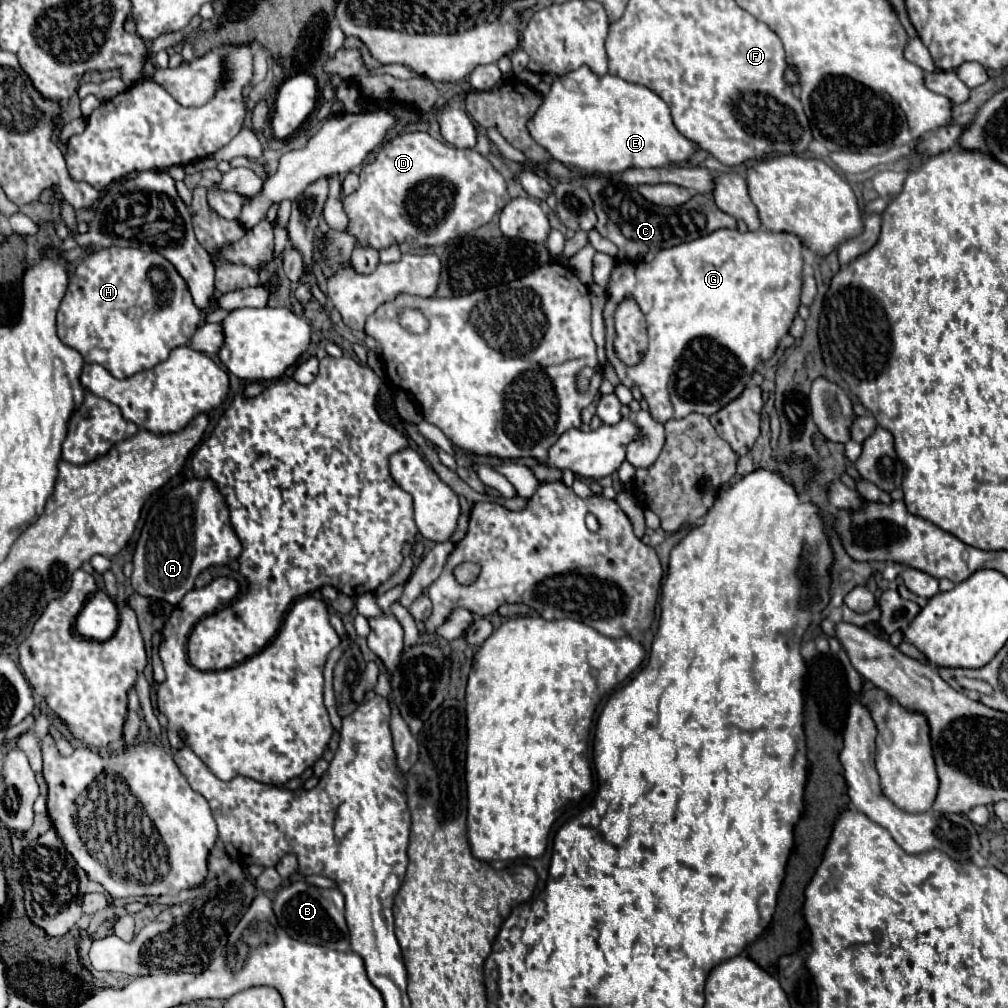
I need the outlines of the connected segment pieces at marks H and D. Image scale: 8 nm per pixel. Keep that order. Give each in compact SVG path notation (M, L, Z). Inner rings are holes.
M99 248L93 250L73 272L65 298L57 314L57 334L63 344L75 348L85 362L101 364L115 378L129 378L141 370L163 362L169 352L191 340L201 316L189 296L185 280L173 270L171 262L157 252L137 248Z
M413 132L413 134L401 134L393 140L389 140L381 152L377 154L373 164L363 166L361 170L361 186L355 194L345 196L343 198L343 206L345 212L349 214L349 234L357 236L359 242L369 242L369 246L377 246L377 250L387 248L391 244L409 244L409 246L437 246L437 244L445 244L449 238L455 236L463 236L483 224L487 224L505 204L509 202L509 194L507 194L507 186L503 176L491 166L491 162L487 162L479 152L475 150L461 150L461 148L451 148L445 146L443 142L431 138L425 132ZM427 180L439 180L439 182L447 182L453 190L453 200L447 206L445 214L441 218L435 220L435 226L427 226L423 228L419 222L415 222L409 214L409 192L427 182Z

